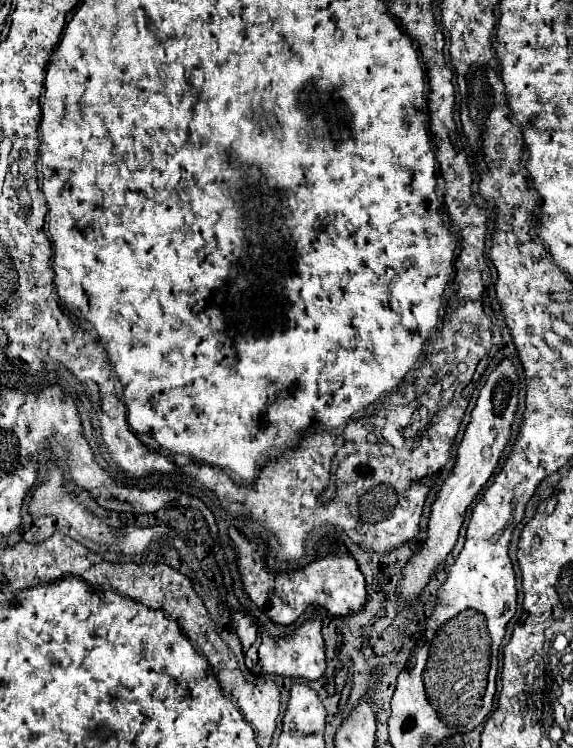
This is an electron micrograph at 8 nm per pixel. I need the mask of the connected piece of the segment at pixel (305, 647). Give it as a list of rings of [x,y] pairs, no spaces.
[[[234,611],[232,614],[232,623],[234,630],[237,630],[241,644],[243,644],[243,652],[245,652],[245,664],[251,672],[257,674],[283,674],[283,676],[297,676],[297,678],[305,678],[305,680],[319,680],[321,674],[325,672],[325,644],[323,644],[323,636],[321,636],[321,618],[315,612],[315,616],[307,622],[303,622],[291,636],[287,638],[277,638],[273,640],[273,636],[269,634],[261,634],[257,632],[257,626],[251,624],[251,616],[241,611]]]

